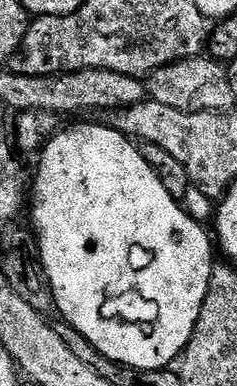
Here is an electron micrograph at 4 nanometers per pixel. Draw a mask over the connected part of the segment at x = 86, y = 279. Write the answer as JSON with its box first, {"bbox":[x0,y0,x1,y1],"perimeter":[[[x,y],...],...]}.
{"bbox":[32,125,216,370],"perimeter":[[[113,125],[106,126],[70,126],[62,130],[54,139],[41,147],[42,159],[38,162],[38,175],[32,178],[32,194],[34,190],[34,227],[38,251],[42,253],[42,267],[50,281],[54,299],[58,305],[58,314],[80,336],[88,340],[88,344],[96,347],[108,360],[119,362],[121,366],[131,366],[137,370],[164,370],[177,354],[185,350],[192,332],[196,328],[196,320],[200,316],[200,308],[204,304],[204,296],[208,292],[210,277],[216,265],[215,247],[212,238],[206,235],[207,227],[197,222],[186,213],[185,205],[179,199],[168,196],[164,184],[160,184],[160,176],[150,172],[141,149],[127,139],[126,135],[115,130]]]}

